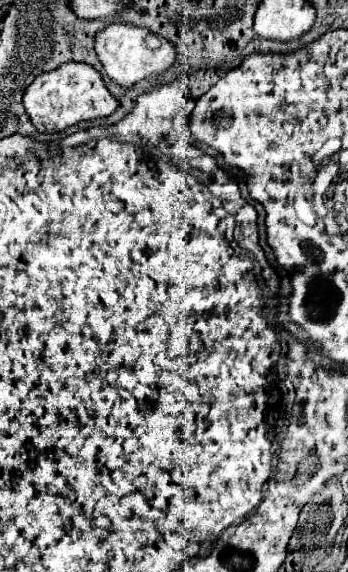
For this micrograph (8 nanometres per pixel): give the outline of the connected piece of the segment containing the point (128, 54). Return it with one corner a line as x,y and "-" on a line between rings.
112,23
110,27
106,27
104,31
98,33
96,37
96,55
102,61
108,77
118,83
120,87
128,89
132,85
136,85
138,81
144,79
152,79
162,75
164,71
168,71
174,65
174,45
170,41
166,41
164,37
156,39
156,45
150,43
152,33
144,27
134,27
134,25
122,25
122,23

